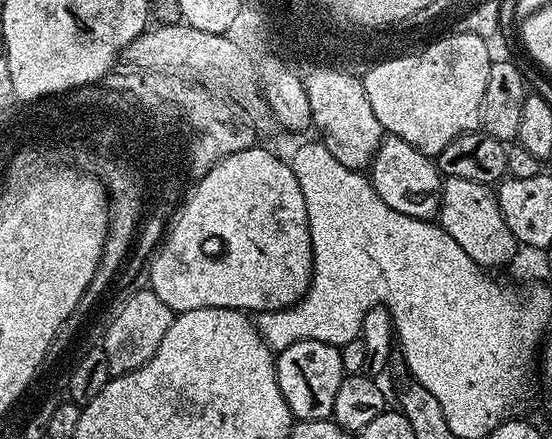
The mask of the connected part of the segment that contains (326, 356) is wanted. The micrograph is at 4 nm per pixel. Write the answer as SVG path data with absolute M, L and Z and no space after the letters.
M299 340L294 346L286 346L276 356L276 377L282 390L282 398L286 398L286 406L292 411L296 420L323 422L332 415L334 398L338 395L338 386L342 386L345 378L340 348L326 342Z

